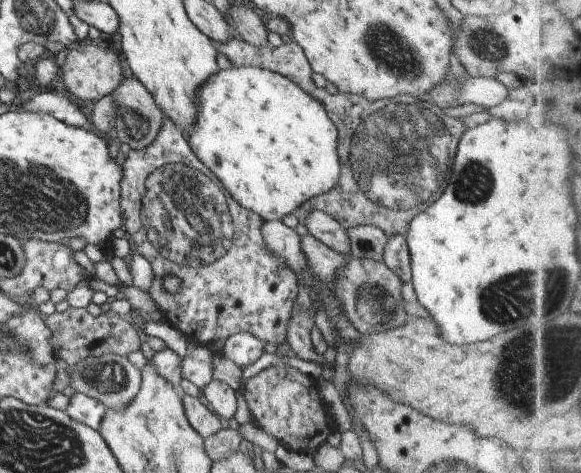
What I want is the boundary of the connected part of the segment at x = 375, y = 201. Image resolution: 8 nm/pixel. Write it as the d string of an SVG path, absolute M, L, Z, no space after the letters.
M230 38L226 43L214 42L214 46L219 53L226 55L234 67L268 69L295 82L323 104L334 123L340 163L338 182L327 193L301 204L294 212L300 220L316 209L329 214L343 229L372 225L388 237L404 237L416 213L423 211L444 191L465 127L461 119L444 115L430 99L396 94L389 99L369 101L350 93L330 95L326 89L312 83L310 65L303 50L294 41L272 48L255 47Z

